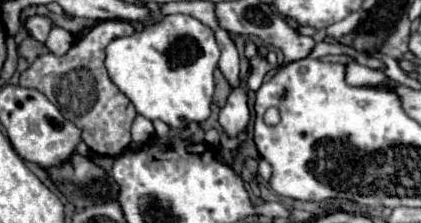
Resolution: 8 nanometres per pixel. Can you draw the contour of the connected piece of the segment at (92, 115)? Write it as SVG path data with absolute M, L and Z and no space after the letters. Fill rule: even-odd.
M123 20L99 22L77 44L73 44L65 56L59 58L51 52L43 54L25 72L21 72L21 78L19 78L19 86L35 88L43 92L53 104L57 104L63 116L71 118L83 130L83 142L95 154L119 156L121 150L125 150L131 140L129 128L137 116L137 110L131 104L131 100L111 82L107 68L105 68L105 48L107 48L107 42L111 42L111 38L123 38L133 32L135 32L133 26ZM91 78L97 90L97 100L89 108Z

